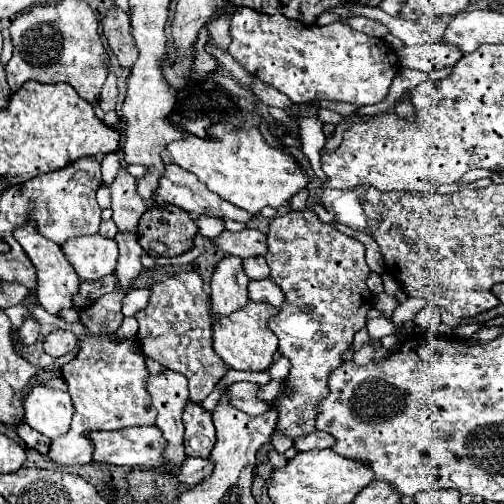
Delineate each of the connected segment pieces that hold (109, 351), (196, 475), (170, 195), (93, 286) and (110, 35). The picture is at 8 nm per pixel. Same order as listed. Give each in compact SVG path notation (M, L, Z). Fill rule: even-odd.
M36 307L34 315L41 323L40 337L34 346L23 348L22 357L33 365L38 365L38 359L43 352L42 341L46 334L56 329L68 329L78 337L78 351L74 359L70 359L62 367L62 377L68 383L68 393L74 401L74 417L72 427L66 437L58 437L50 445L48 457L60 465L82 465L92 463L92 443L88 443L88 431L100 429L124 429L132 425L154 425L156 409L152 407L152 397L148 395L148 369L146 369L146 355L142 353L136 331L138 321L134 317L124 317L122 325L116 333L98 333L92 335L90 329L82 323L68 323L54 315Z
M188 457L178 471L178 479L186 487L192 487L192 485L198 485L200 479L206 479L210 473L212 473L212 461L210 459Z
M166 159L166 171L160 177L160 189L154 199L178 205L184 211L194 213L194 219L196 215L212 215L246 223L252 217L248 211L240 211L240 207L232 207L232 203L220 199L220 195L208 191L204 183L196 179L196 175L174 165L170 159Z
M108 275L108 277L100 279L100 281L92 281L92 283L82 281L80 291L78 291L76 299L74 299L76 307L78 309L84 309L84 307L92 305L96 299L100 299L106 293L110 293L114 289L114 285L116 285L116 277L114 275Z
M114 7L108 11L106 19L102 21L102 27L118 63L124 69L130 69L130 65L136 61L136 45L130 33L130 17L118 7Z

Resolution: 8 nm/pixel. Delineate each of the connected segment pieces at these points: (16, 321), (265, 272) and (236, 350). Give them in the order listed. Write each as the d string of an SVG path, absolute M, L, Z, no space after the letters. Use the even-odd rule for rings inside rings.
M16 305L16 307L10 307L10 309L4 309L4 313L6 313L8 319L12 321L12 325L18 329L18 327L22 325L22 317L26 315L26 309L20 307L20 305Z
M248 257L244 259L244 273L250 279L266 279L270 275L270 267L266 265L264 257Z
M248 301L248 305L226 319L214 321L212 327L212 339L214 339L214 349L216 353L224 359L226 365L238 371L266 371L272 365L272 357L278 351L278 339L276 335L268 329L268 319L276 315L278 309L274 309L268 303L254 303Z

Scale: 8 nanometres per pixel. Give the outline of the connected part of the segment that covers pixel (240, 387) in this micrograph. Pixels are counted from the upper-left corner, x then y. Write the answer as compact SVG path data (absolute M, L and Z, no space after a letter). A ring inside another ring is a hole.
M240 381L240 383L232 383L228 389L232 395L232 405L248 415L260 415L260 413L268 411L268 407L270 407L266 401L262 401L258 397L258 393L262 389L258 383Z

